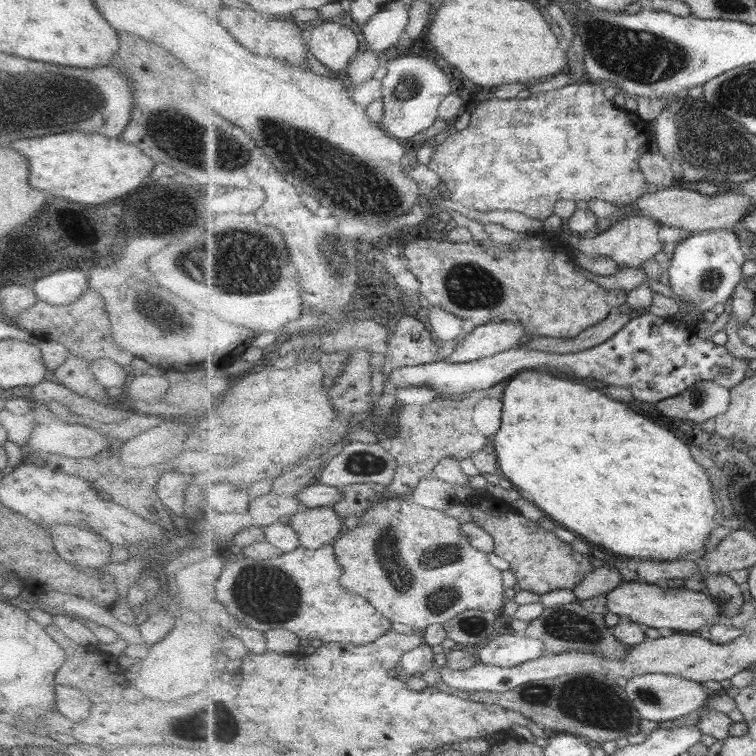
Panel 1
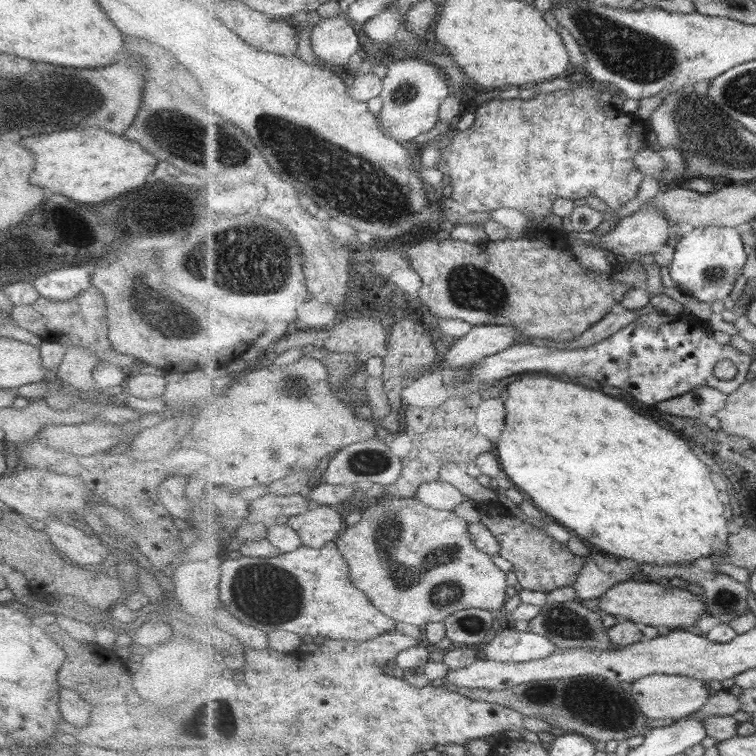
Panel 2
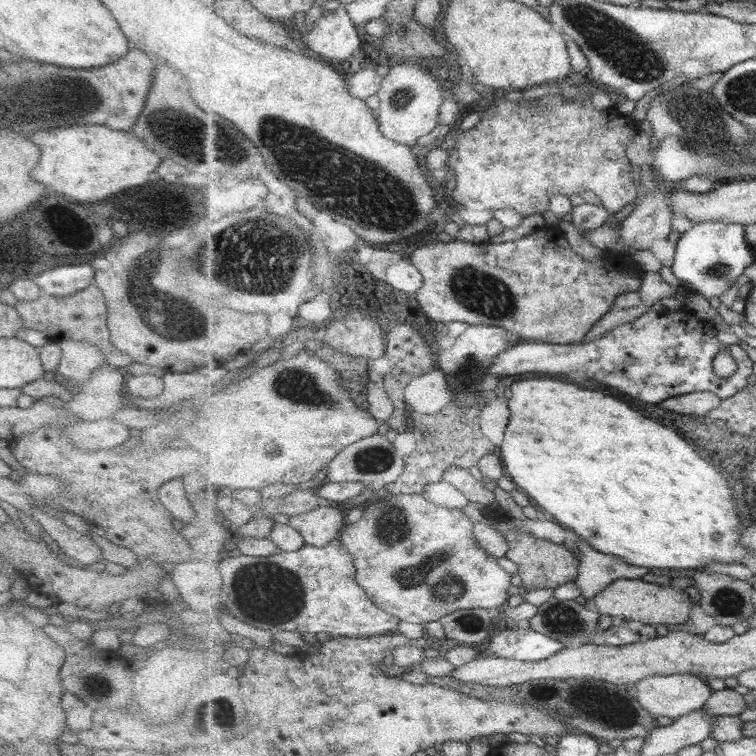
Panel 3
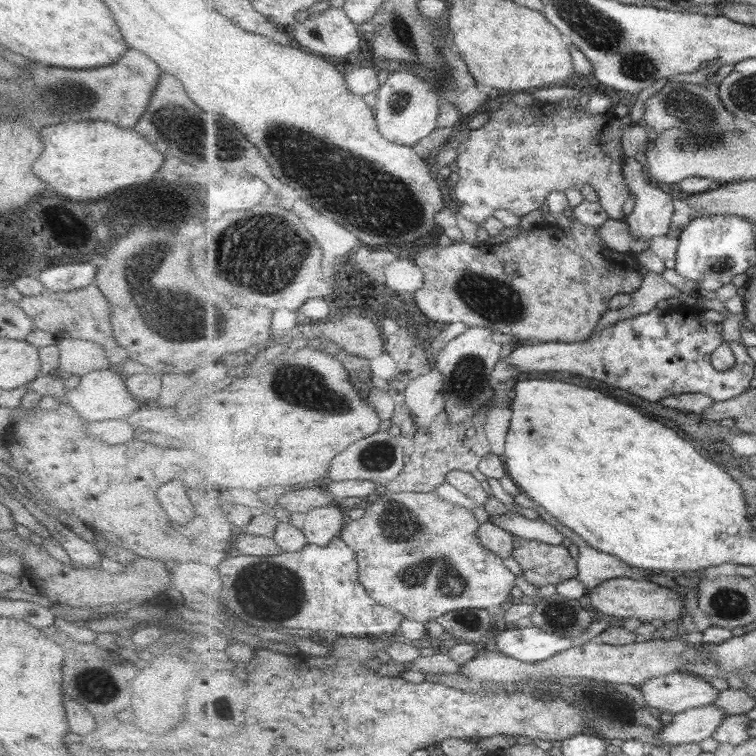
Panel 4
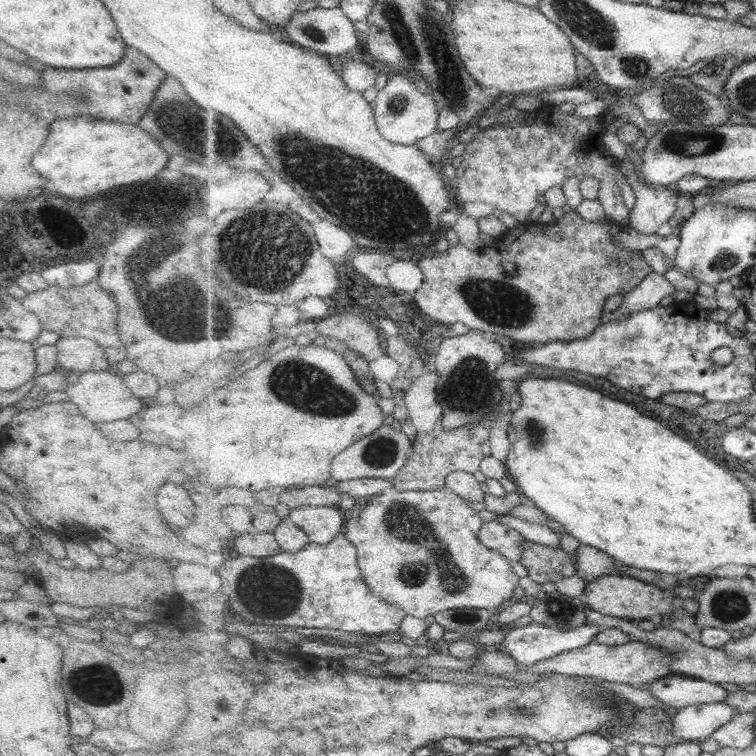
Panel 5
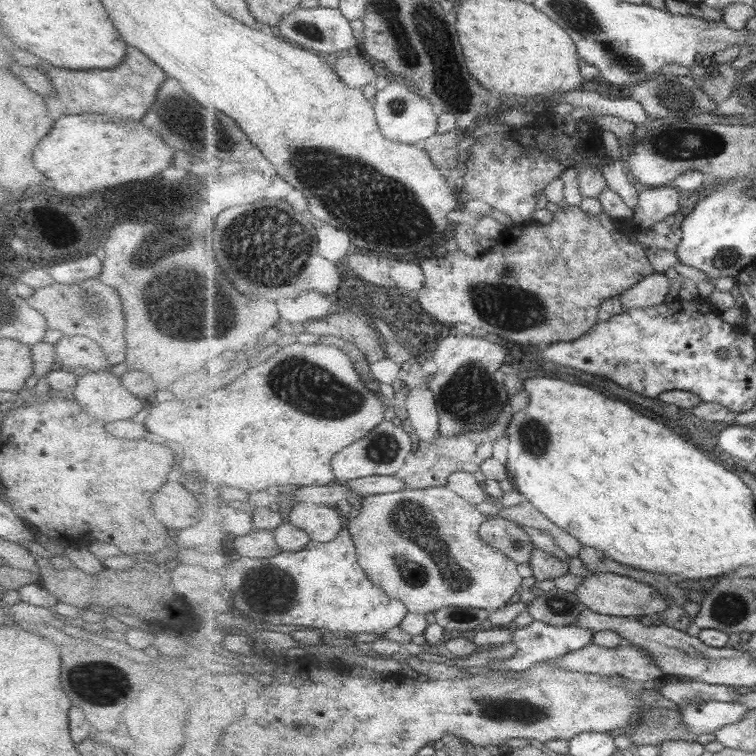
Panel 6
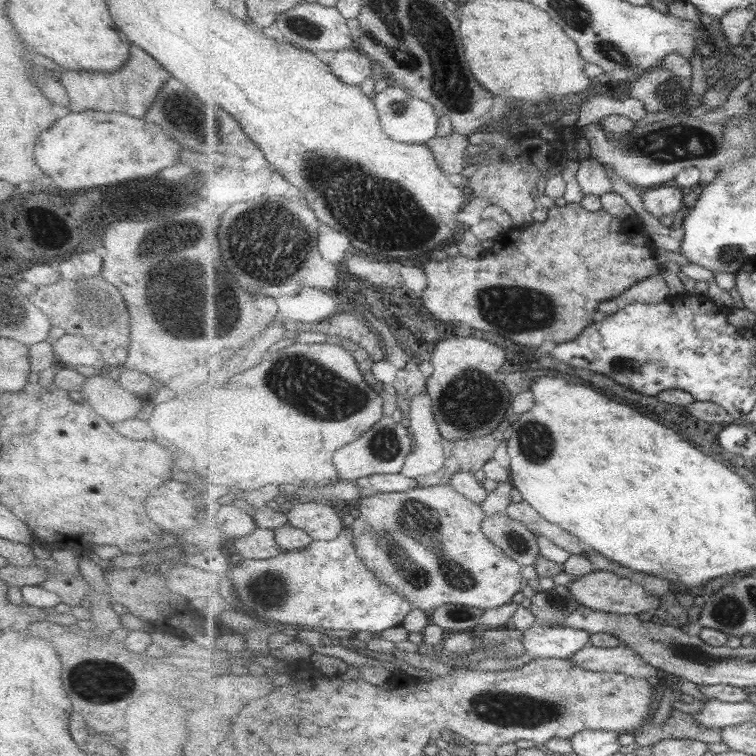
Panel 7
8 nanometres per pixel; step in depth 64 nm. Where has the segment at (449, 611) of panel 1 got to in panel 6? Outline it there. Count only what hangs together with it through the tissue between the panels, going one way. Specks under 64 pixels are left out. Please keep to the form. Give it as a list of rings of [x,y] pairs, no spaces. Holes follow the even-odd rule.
[[[433,487],[425,490],[401,490],[400,492],[390,494],[379,494],[363,499],[360,513],[348,521],[346,527],[352,534],[353,540],[357,547],[357,556],[361,567],[364,568],[365,573],[377,586],[381,585],[389,597],[399,599],[408,606],[409,612],[417,614],[429,614],[429,612],[437,612],[445,607],[467,607],[473,609],[481,609],[486,611],[496,611],[515,596],[519,586],[522,587],[521,582],[523,578],[519,576],[519,568],[517,564],[509,558],[509,555],[497,550],[496,547],[489,545],[488,542],[481,538],[481,525],[487,520],[487,515],[477,510],[477,505],[469,503],[464,500],[459,494],[456,494],[450,487]]]

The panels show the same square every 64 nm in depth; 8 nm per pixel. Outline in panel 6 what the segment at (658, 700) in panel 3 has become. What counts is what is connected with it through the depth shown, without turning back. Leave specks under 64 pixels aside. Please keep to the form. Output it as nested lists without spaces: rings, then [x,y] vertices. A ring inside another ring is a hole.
[[[678,678],[674,681],[658,681],[654,688],[664,698],[673,701],[677,705],[686,705],[691,702],[705,702],[717,700],[719,702],[735,702],[740,694],[735,688],[720,685],[709,684],[707,682],[695,682]]]

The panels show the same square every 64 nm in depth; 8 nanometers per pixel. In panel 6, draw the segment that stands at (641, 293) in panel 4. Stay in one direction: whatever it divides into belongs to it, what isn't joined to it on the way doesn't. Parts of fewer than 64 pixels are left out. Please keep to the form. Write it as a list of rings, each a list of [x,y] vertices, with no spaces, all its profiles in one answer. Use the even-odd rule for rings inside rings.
[[[653,273],[645,277],[639,284],[625,291],[622,296],[622,312],[627,309],[654,307],[665,302],[669,294],[669,278],[664,273]]]

